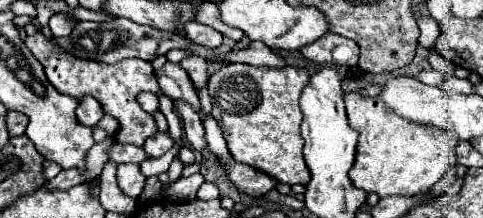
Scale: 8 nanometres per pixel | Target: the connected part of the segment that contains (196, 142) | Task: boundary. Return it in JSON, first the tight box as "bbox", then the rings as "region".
{"bbox":[174,102,206,152],"region":[[[174,102],[178,114],[182,116],[184,120],[184,134],[186,134],[186,140],[190,142],[190,146],[196,150],[196,152],[204,152],[206,150],[206,138],[204,138],[204,126],[200,122],[200,116],[190,108],[190,104],[186,102]]]}

